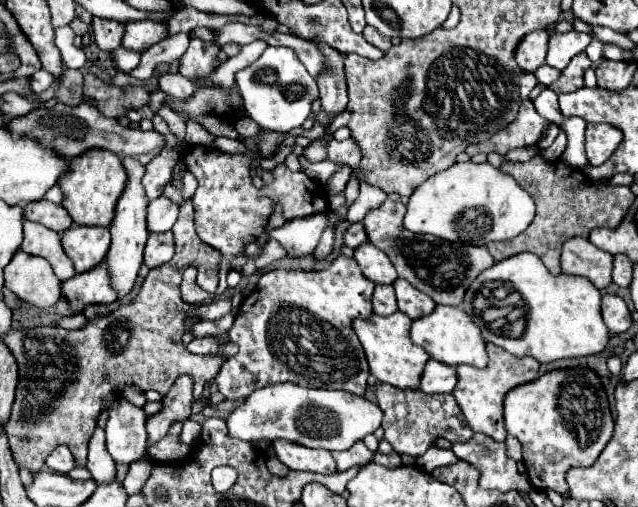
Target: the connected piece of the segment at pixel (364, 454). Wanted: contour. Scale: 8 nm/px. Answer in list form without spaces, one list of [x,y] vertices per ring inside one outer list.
[[[356,442],[352,448],[344,450],[344,452],[332,452],[336,464],[338,464],[338,470],[344,472],[352,466],[364,466],[368,462],[372,462],[372,452],[366,448],[364,442]]]

